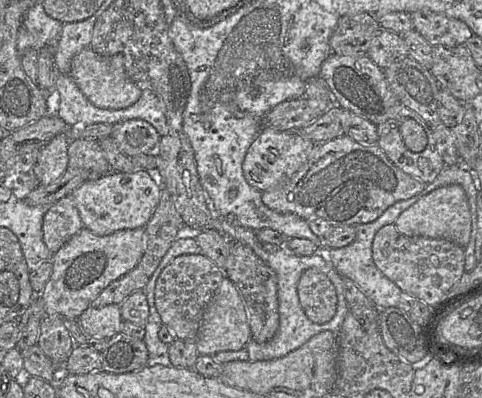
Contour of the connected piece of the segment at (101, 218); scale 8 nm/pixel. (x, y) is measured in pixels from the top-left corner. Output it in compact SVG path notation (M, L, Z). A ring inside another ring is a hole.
M110 172L94 180L87 180L73 190L71 197L81 216L83 226L99 236L122 229L143 228L157 207L162 185L151 172Z

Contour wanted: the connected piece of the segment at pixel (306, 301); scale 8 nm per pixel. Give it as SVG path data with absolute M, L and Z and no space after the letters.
M316 268L305 270L298 282L298 297L309 320L316 324L329 322L337 309L337 295L330 279Z

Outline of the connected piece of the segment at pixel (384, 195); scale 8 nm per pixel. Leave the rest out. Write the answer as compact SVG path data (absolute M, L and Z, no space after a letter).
M348 136L323 143L315 143L313 151L303 166L290 178L274 188L262 192L262 201L279 213L293 213L309 221L323 218L332 226L358 225L373 222L394 203L420 193L425 183L396 167L376 145L362 145Z

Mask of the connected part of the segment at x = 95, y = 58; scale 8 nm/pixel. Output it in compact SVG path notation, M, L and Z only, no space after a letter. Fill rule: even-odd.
M90 46L86 47L73 58L69 76L86 98L99 108L126 108L137 102L142 94L142 90L127 75L124 56L121 53L113 56L101 56Z

